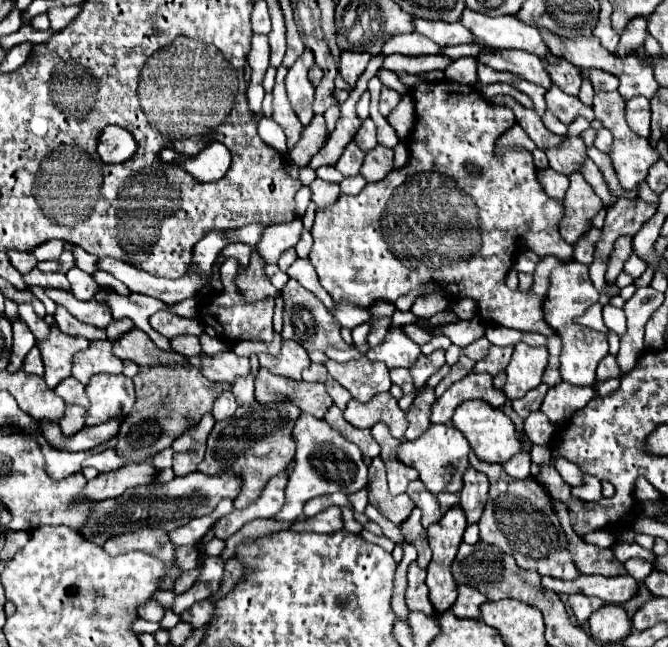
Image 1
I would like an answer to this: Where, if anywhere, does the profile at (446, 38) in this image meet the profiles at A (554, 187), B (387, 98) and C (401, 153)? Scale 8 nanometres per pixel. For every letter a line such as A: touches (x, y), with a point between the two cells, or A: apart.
A: apart
B: apart
C: apart

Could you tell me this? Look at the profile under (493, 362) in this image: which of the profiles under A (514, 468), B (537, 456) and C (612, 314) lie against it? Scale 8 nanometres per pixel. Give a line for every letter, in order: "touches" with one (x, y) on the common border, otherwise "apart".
A: apart
B: apart
C: apart

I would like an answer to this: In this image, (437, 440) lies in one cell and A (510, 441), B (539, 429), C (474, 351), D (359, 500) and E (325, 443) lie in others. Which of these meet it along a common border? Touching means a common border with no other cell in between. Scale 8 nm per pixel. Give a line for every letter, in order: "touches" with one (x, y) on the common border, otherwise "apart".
A: touches (463, 436)
B: apart
C: apart
D: apart
E: apart

